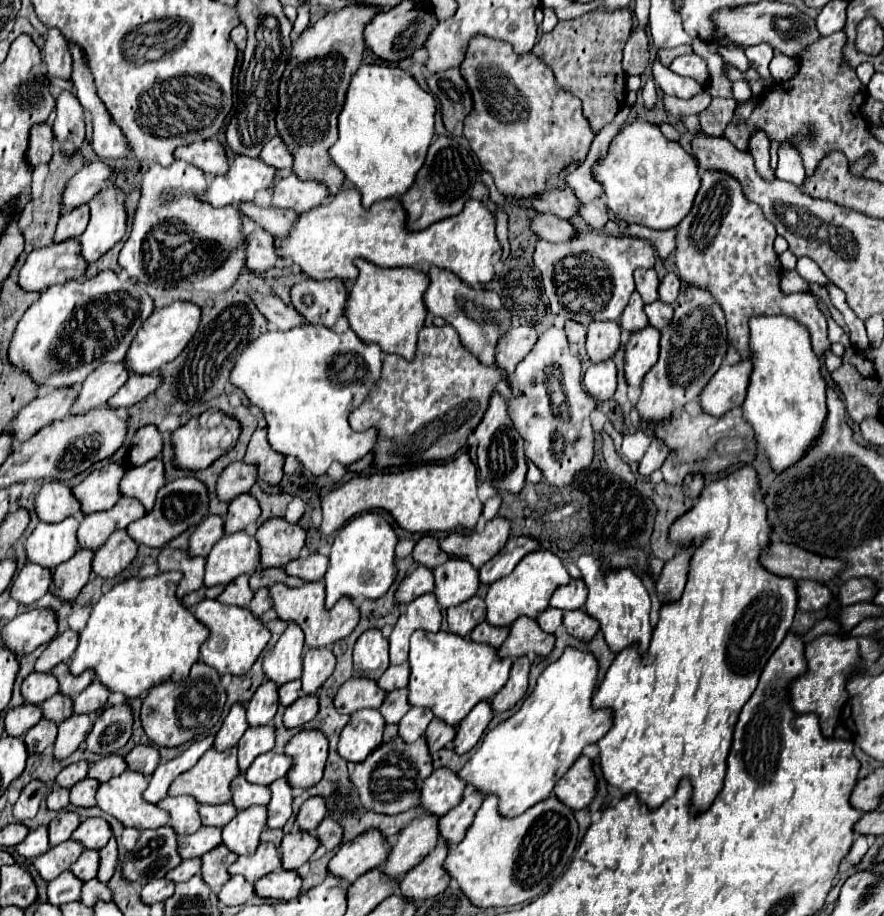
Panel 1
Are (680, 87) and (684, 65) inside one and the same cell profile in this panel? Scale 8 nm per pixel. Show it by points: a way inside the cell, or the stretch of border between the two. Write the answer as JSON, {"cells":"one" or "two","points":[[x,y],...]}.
{"cells":"two","points":[[669,67],[678,76],[693,79],[695,83],[706,88]]}

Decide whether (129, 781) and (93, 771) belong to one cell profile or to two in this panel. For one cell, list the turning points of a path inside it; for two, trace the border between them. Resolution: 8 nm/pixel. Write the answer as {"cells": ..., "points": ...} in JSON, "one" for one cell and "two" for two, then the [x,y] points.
{"cells":"two","points":[[100,783],[109,782],[111,779],[114,779],[115,777],[118,777],[120,776],[120,774],[123,774],[125,771],[127,771]]}

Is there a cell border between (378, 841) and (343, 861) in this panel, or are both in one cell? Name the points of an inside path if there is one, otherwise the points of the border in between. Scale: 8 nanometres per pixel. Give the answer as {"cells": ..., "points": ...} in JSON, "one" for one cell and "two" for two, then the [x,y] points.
{"cells":"one","points":[[346,867]]}

